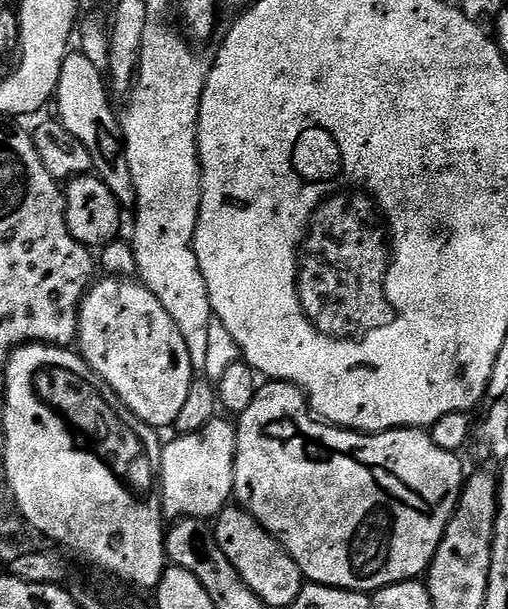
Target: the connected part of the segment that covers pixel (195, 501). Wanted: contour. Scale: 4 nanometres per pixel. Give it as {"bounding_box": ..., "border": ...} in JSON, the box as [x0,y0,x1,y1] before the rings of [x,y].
{"bounding_box":[160,418,236,522],"border":[[[215,418],[209,421],[204,428],[199,429],[197,432],[177,435],[177,440],[172,440],[169,444],[167,441],[167,443],[163,445],[160,454],[160,496],[164,499],[164,514],[169,521],[202,520],[208,522],[219,516],[225,508],[229,507],[230,501],[234,496],[232,487],[234,486],[234,462],[236,461],[236,424],[233,423],[231,419],[225,419],[226,420],[222,420],[222,418]]]}

